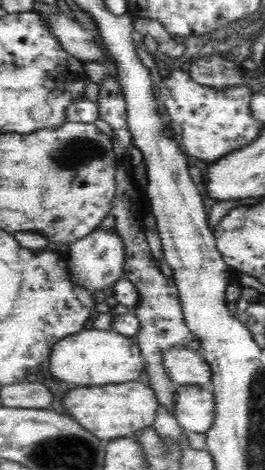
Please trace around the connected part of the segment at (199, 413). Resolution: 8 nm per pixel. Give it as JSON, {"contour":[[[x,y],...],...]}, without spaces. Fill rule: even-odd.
{"contour":[[[183,384],[175,392],[173,414],[185,432],[206,433],[214,424],[215,399],[211,384]]]}

